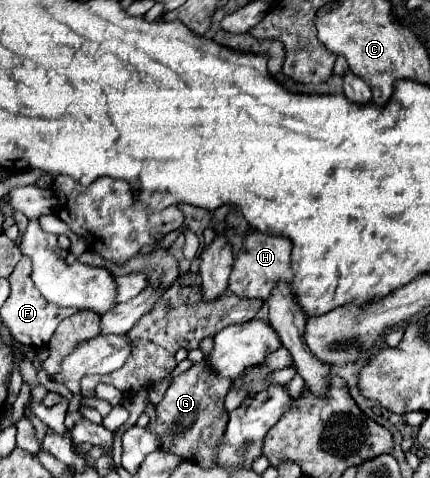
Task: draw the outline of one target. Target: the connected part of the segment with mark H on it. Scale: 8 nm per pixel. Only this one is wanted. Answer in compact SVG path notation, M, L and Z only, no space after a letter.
M249 232L245 236L243 248L237 254L237 260L233 264L233 272L229 276L229 290L235 292L241 298L261 298L267 300L271 294L271 288L279 280L291 282L291 242L281 236L269 236L261 232Z

